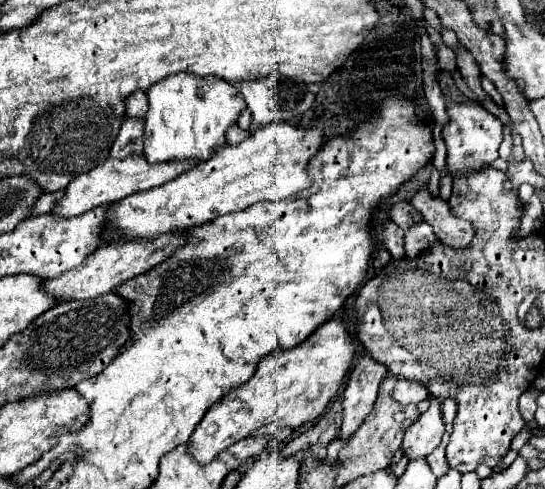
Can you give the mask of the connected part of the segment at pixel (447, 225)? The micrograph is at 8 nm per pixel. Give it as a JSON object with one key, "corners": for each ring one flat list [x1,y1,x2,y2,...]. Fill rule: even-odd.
{"corners":[[428,189,418,191,412,197,412,205,424,215,424,221,432,225,434,233,442,243,458,248,462,243,470,243,474,237,474,229,470,223,454,217,450,213,450,207,442,199,432,199]]}

